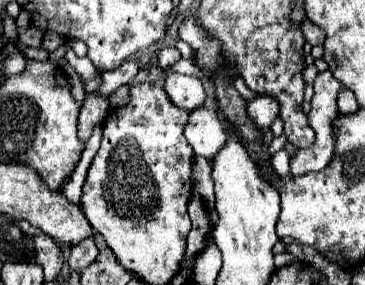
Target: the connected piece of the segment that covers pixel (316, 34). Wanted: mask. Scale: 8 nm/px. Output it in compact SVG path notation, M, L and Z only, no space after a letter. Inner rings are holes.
M303 20L301 22L301 30L303 30L303 34L305 34L305 40L311 44L311 46L315 46L315 44L323 44L323 40L325 40L325 32L323 32L323 28L319 28L317 24L313 24L311 20Z

